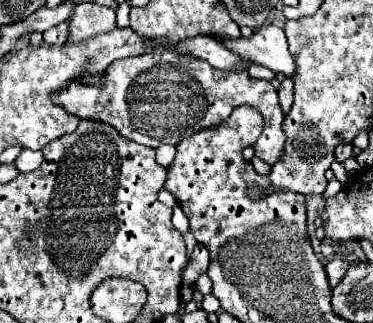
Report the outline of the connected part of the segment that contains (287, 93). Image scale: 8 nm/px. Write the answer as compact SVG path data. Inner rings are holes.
M286 77L286 79L280 83L278 97L280 97L280 107L282 107L282 111L288 113L290 107L292 107L292 97L294 97L294 85L292 85L290 77Z

